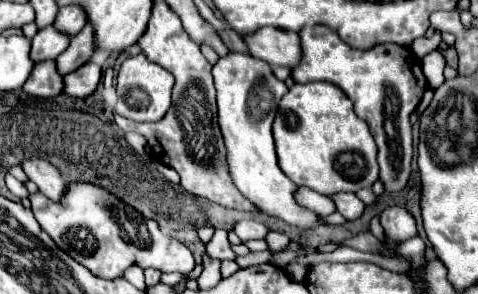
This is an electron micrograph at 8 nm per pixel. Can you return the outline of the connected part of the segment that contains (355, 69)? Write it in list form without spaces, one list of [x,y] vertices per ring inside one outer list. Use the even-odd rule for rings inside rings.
[[[306,24],[298,36],[302,44],[302,58],[292,70],[292,78],[298,84],[326,80],[344,90],[344,94],[354,102],[356,116],[368,122],[376,140],[380,180],[386,190],[402,190],[408,182],[412,162],[410,114],[416,110],[428,88],[420,58],[416,58],[410,48],[392,42],[376,44],[370,50],[350,48],[332,28],[324,24]]]

